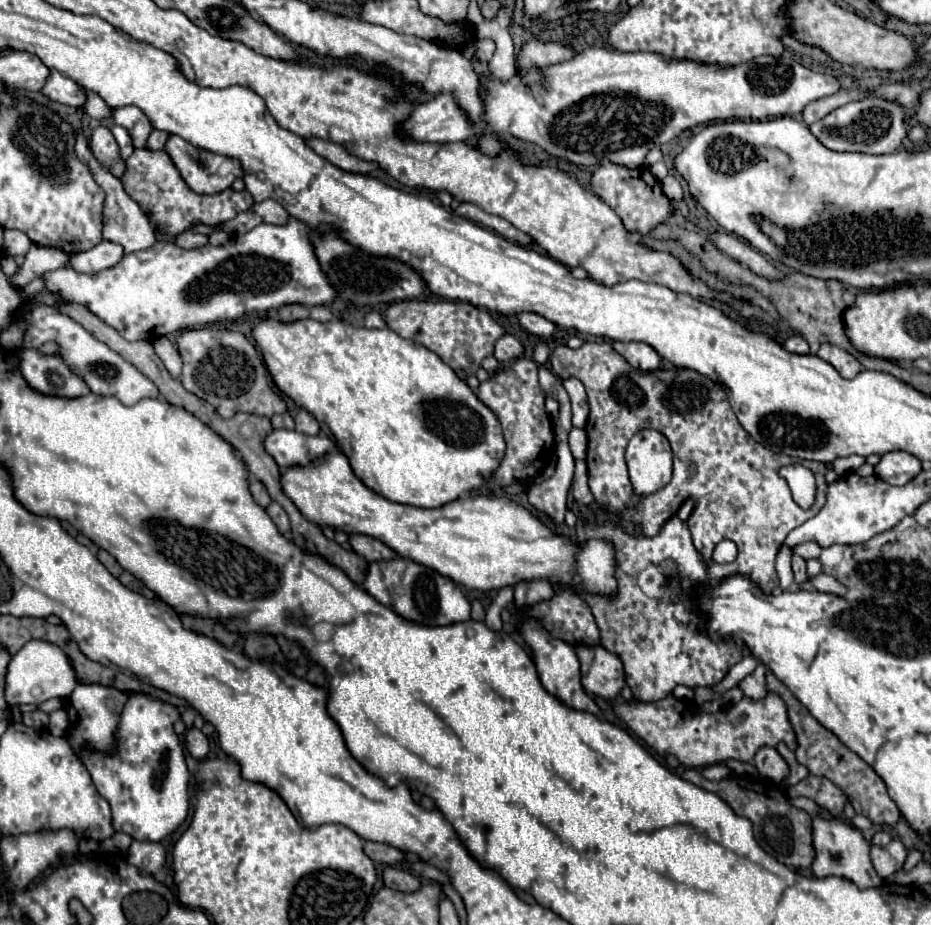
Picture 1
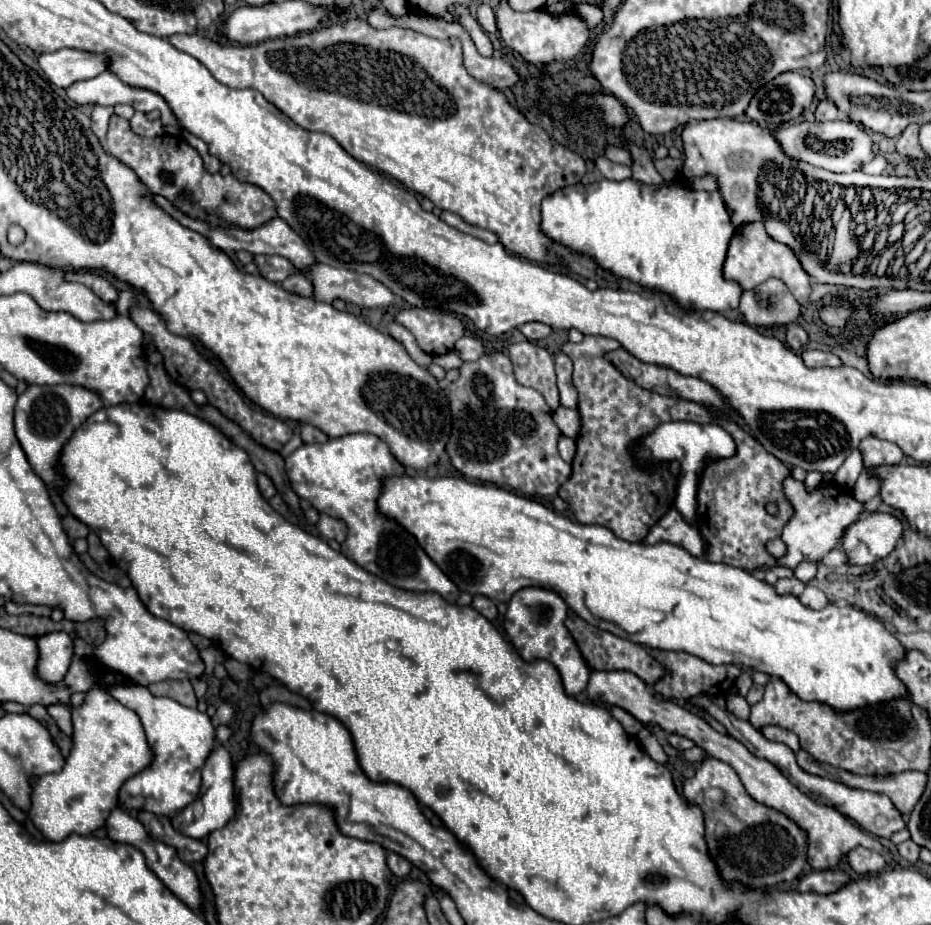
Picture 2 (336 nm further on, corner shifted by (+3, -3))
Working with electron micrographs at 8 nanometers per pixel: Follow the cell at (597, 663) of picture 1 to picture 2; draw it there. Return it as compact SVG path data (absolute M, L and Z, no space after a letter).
M593 670L591 678L589 678L589 684L587 684L587 696L595 704L619 706L619 708L627 710L631 716L635 716L645 726L657 724L657 726L661 726L669 734L673 732L673 734L691 738L711 758L727 762L739 774L739 778L741 778L745 790L749 792L749 796L753 796L757 802L761 802L761 804L765 804L769 808L775 808L775 810L783 812L799 828L803 828L807 832L807 858L809 858L809 864L813 866L813 870L831 870L831 868L835 868L841 862L841 858L847 856L847 852L853 850L855 846L863 846L863 848L869 848L869 850L883 852L883 846L879 844L879 840L875 836L871 836L869 832L861 830L857 824L853 824L849 818L845 818L837 808L819 804L819 802L811 800L809 796L805 796L771 762L753 756L735 738L731 738L727 734L719 734L701 716L691 714L689 710L681 708L673 700L661 700L661 698L657 698L651 692L651 688L647 686L647 682L643 682L641 678L637 678L633 672L621 672L621 670L597 672L597 670Z

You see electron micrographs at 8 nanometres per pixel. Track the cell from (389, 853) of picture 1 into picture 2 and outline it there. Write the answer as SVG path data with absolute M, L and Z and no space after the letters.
M389 852L389 854L387 854L387 866L389 866L389 870L391 870L395 876L399 876L399 878L405 878L405 876L409 874L409 870L411 870L411 864L409 864L403 856L399 856L399 854L395 854L395 852Z

